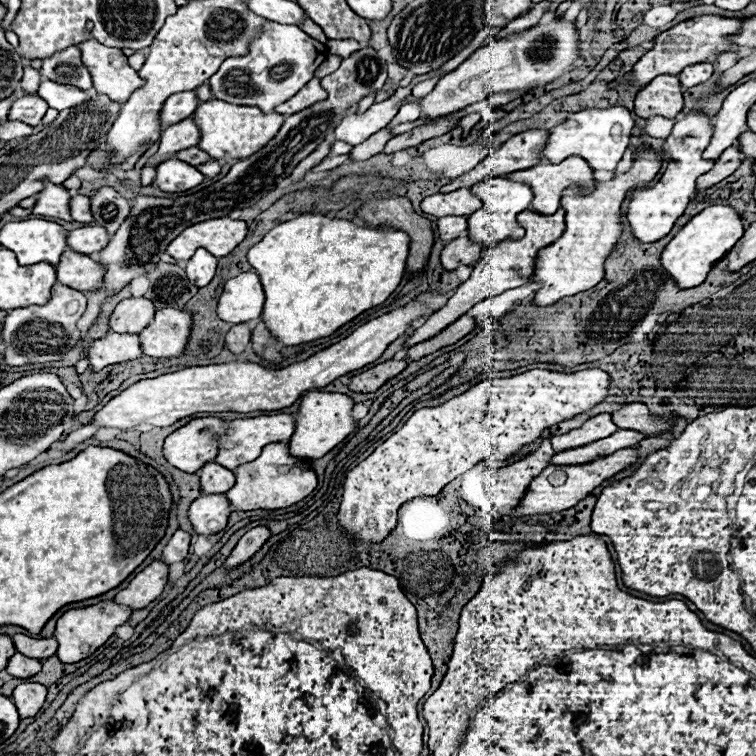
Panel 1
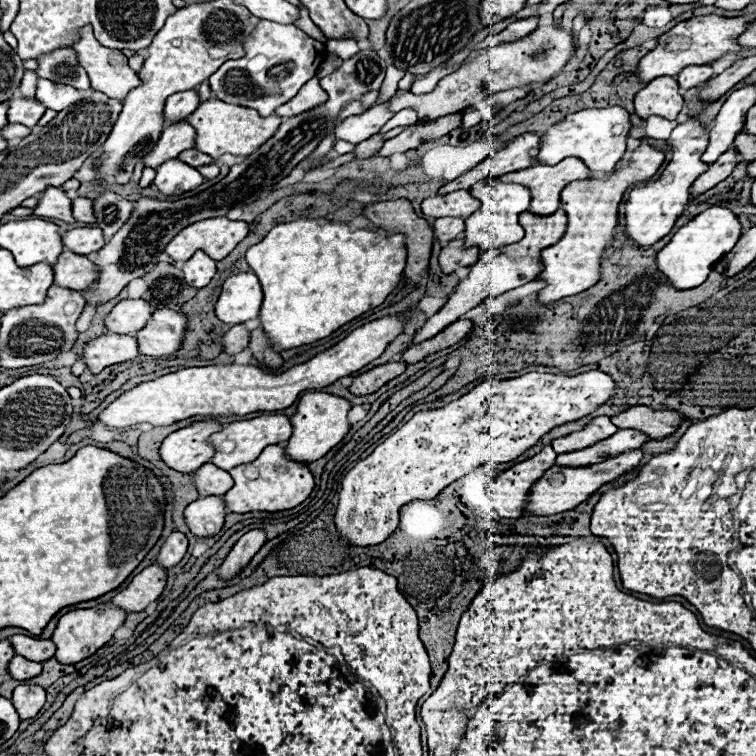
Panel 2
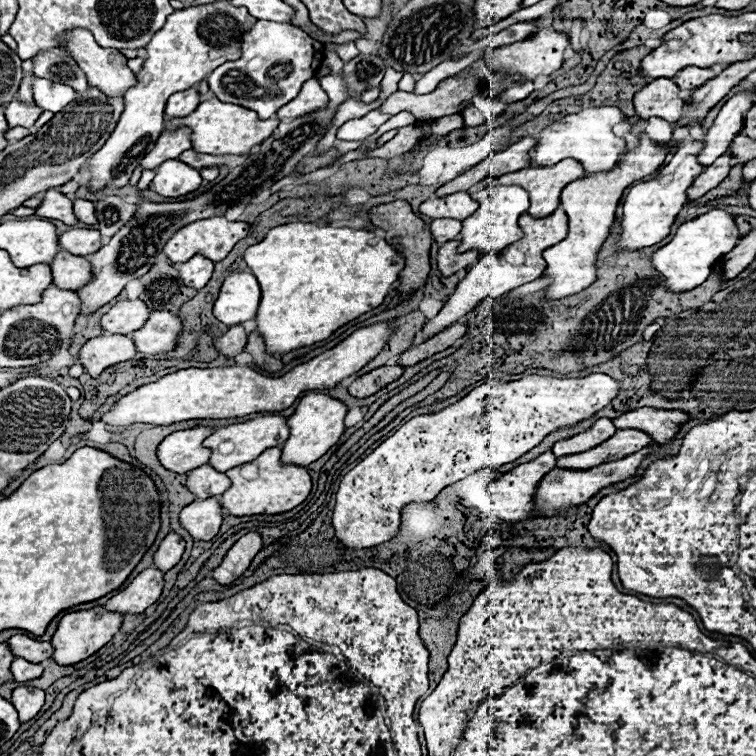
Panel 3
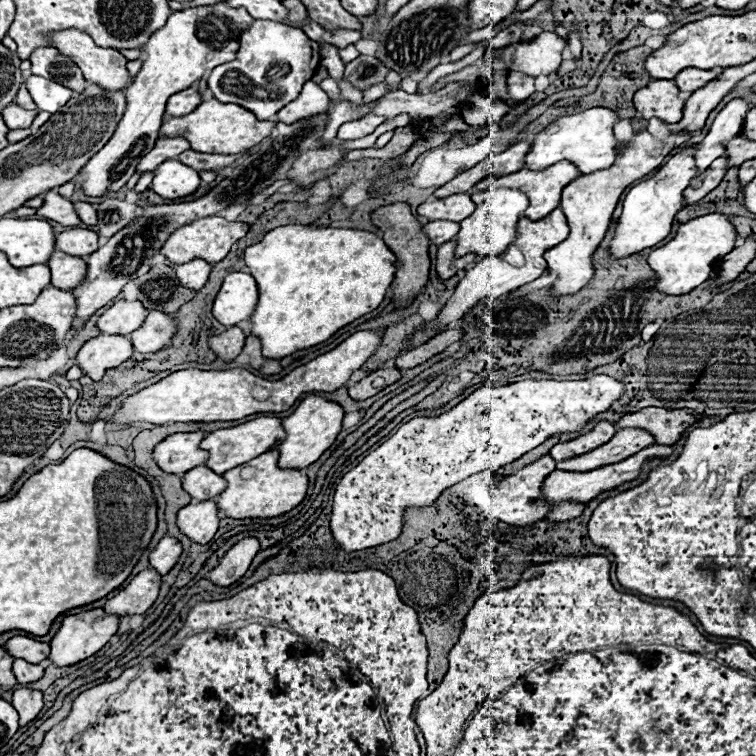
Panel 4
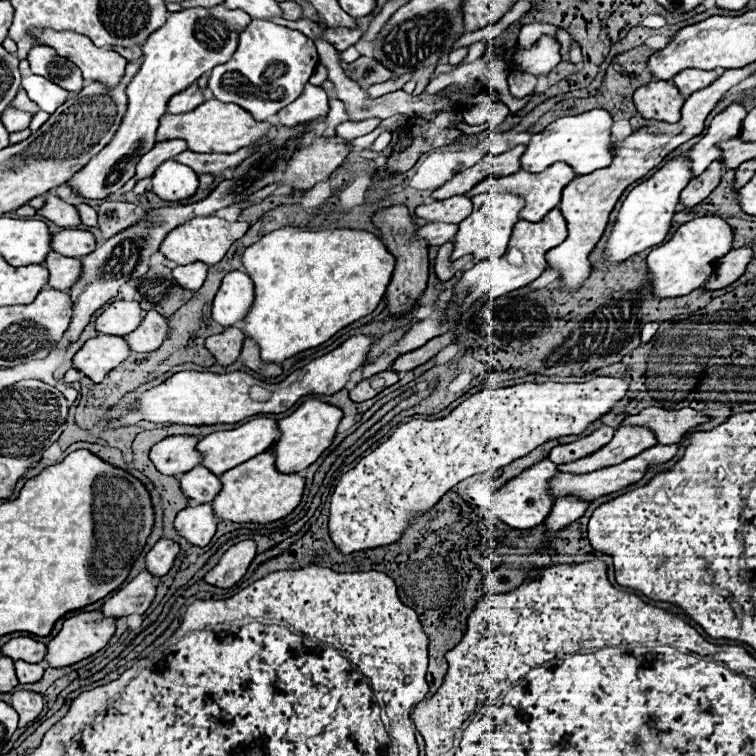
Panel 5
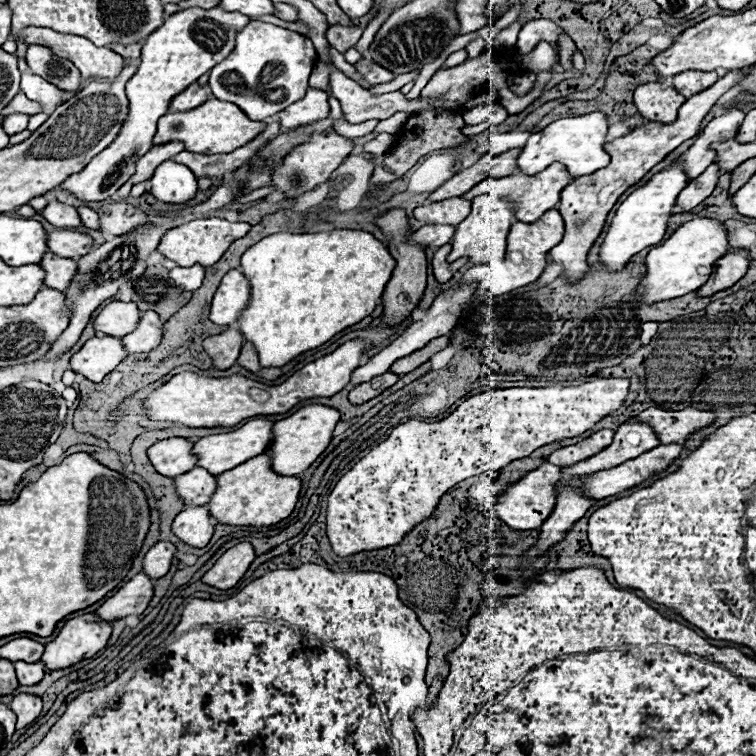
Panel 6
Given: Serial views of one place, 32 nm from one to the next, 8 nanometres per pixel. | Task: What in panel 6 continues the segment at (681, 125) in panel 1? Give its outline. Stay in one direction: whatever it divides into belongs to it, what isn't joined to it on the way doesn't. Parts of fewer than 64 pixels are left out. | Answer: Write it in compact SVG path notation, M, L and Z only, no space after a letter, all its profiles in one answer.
M672 162L670 166L666 166L658 174L654 174L644 186L638 186L620 204L620 208L608 228L606 240L602 244L600 262L604 262L610 270L620 270L634 254L638 254L640 250L644 250L648 246L656 246L658 242L662 242L668 220L672 216L672 208L676 204L676 198L682 192L682 188L686 188L686 184L688 184L688 174L680 166L680 162Z

